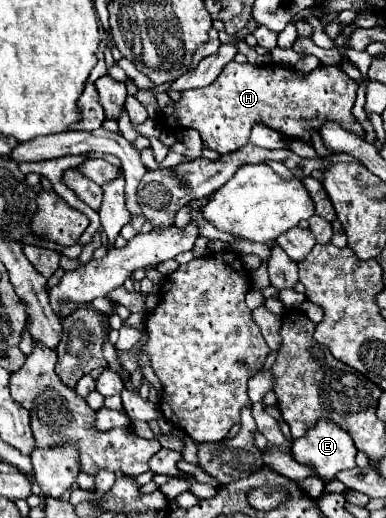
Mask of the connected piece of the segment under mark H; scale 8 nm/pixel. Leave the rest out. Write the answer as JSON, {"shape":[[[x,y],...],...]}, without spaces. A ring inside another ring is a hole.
{"shape":[[[230,62],[220,76],[206,88],[182,92],[176,112],[172,116],[160,116],[160,124],[174,128],[194,128],[200,132],[204,144],[218,154],[228,154],[242,148],[256,122],[262,122],[286,138],[310,140],[310,128],[320,128],[326,120],[340,122],[346,130],[364,136],[362,126],[352,116],[358,84],[348,78],[338,66],[318,66],[310,74],[300,76],[292,68],[284,66],[252,66]]]}

